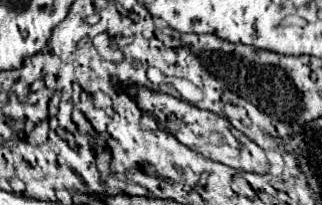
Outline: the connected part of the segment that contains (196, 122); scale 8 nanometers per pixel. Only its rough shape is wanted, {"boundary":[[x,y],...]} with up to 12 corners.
{"boundary":[[142,85],[126,93],[160,131],[212,161],[268,173],[226,117]]}

